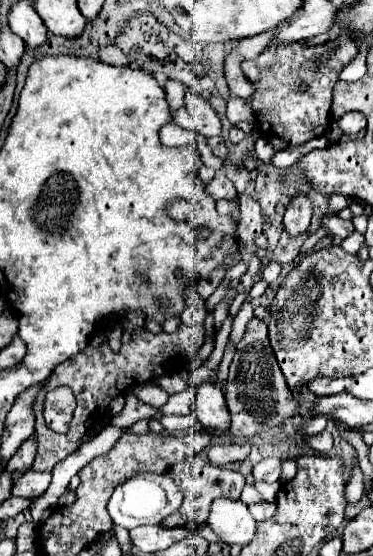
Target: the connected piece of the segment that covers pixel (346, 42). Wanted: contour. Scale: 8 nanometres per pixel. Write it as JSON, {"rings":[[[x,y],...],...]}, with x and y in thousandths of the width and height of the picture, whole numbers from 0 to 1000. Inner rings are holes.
{"rings":[[[920,58],[909,72],[882,72],[855,83],[812,83],[802,76],[769,83],[710,86],[689,104],[651,108],[646,126],[678,147],[684,169],[668,180],[684,212],[694,219],[694,237],[710,245],[737,270],[791,266],[834,248],[866,245],[882,234],[887,209],[887,165],[903,147],[909,129],[957,101],[957,83]],[[786,144],[823,147],[823,169],[786,158]]]}

